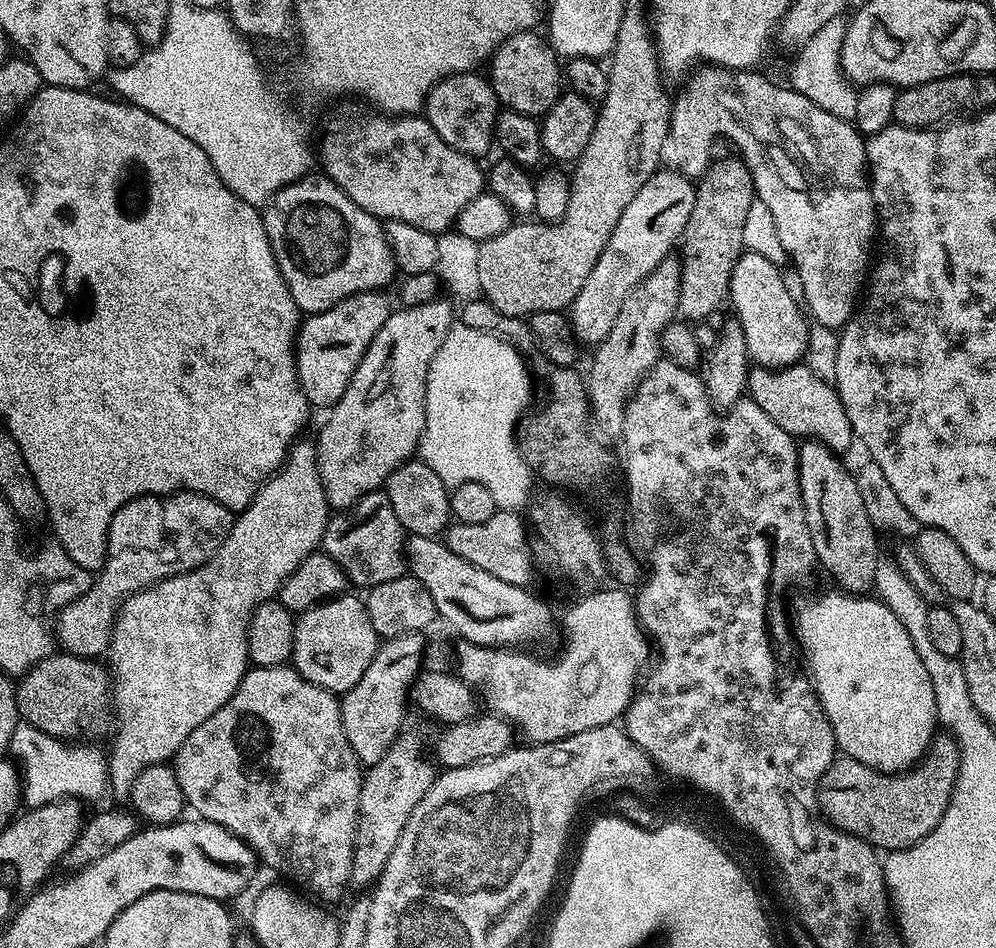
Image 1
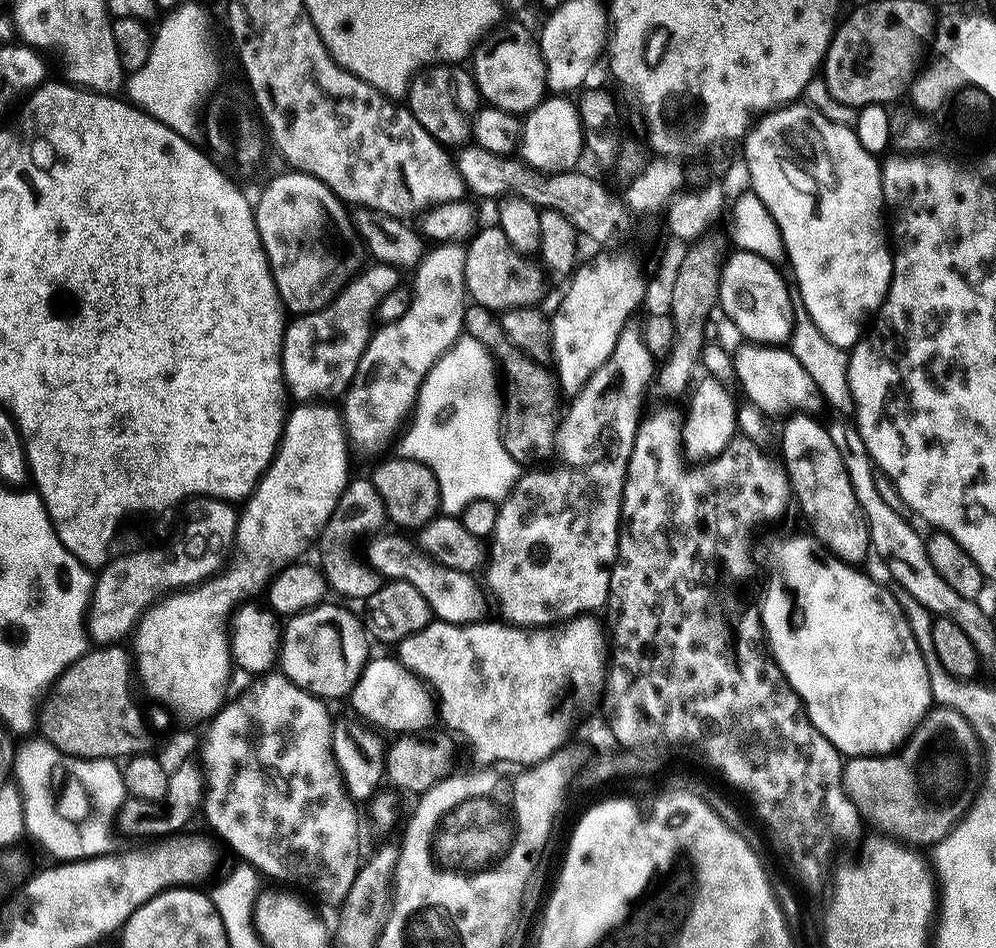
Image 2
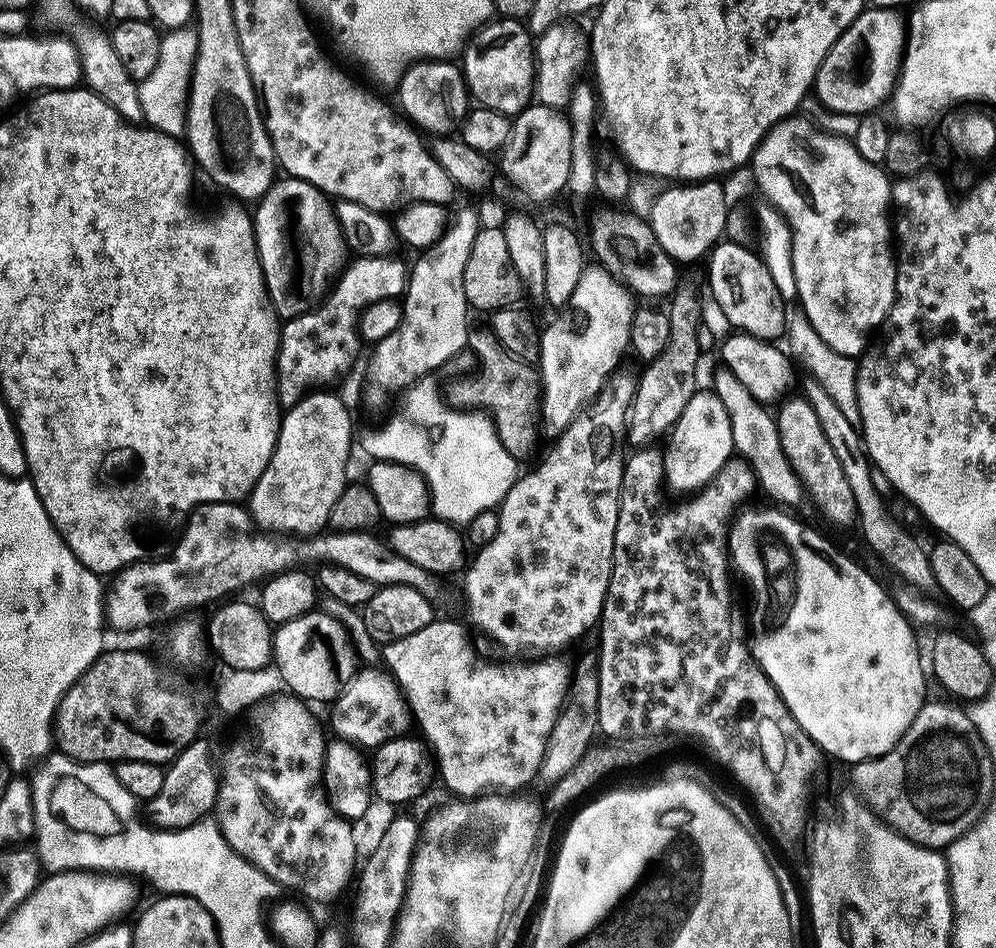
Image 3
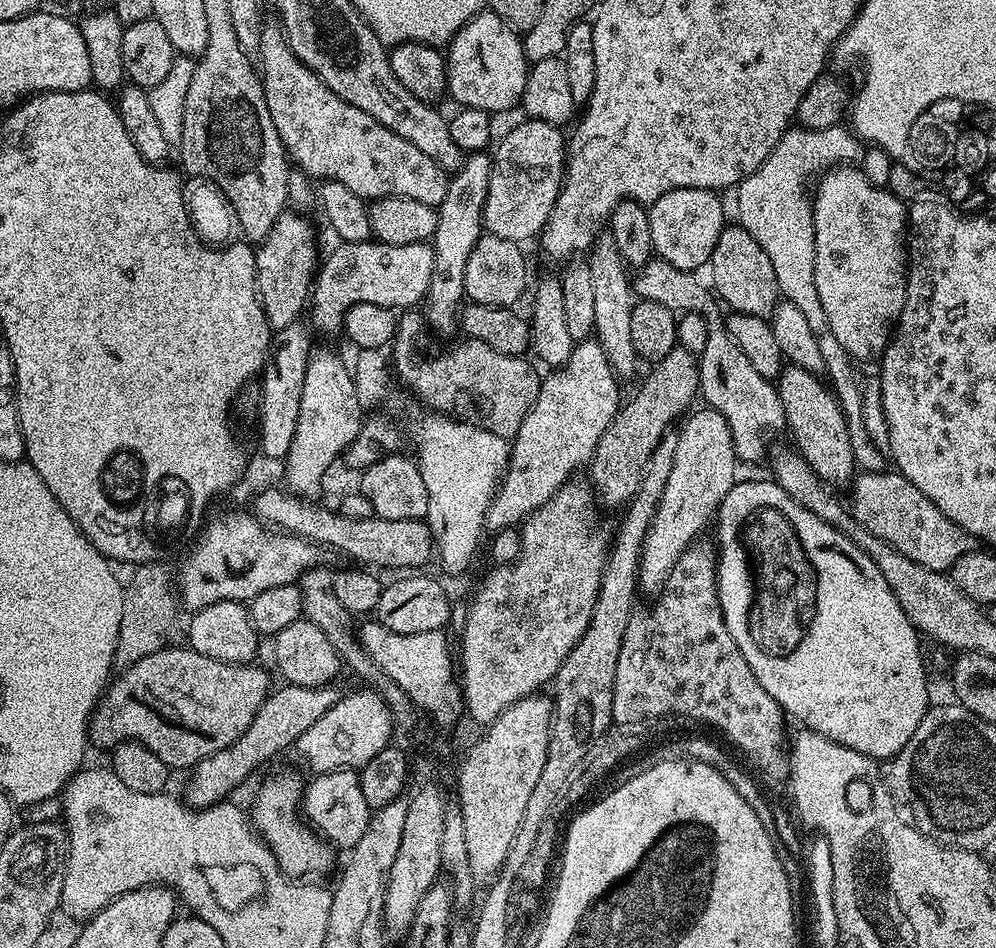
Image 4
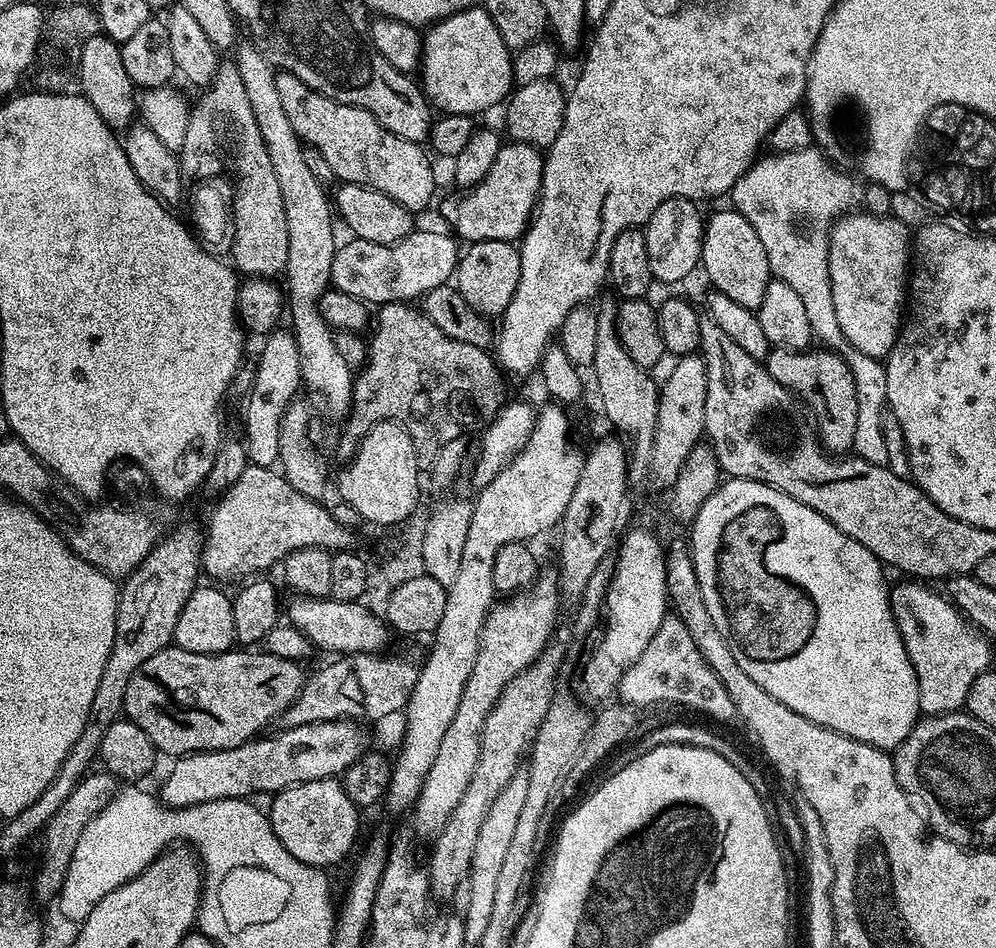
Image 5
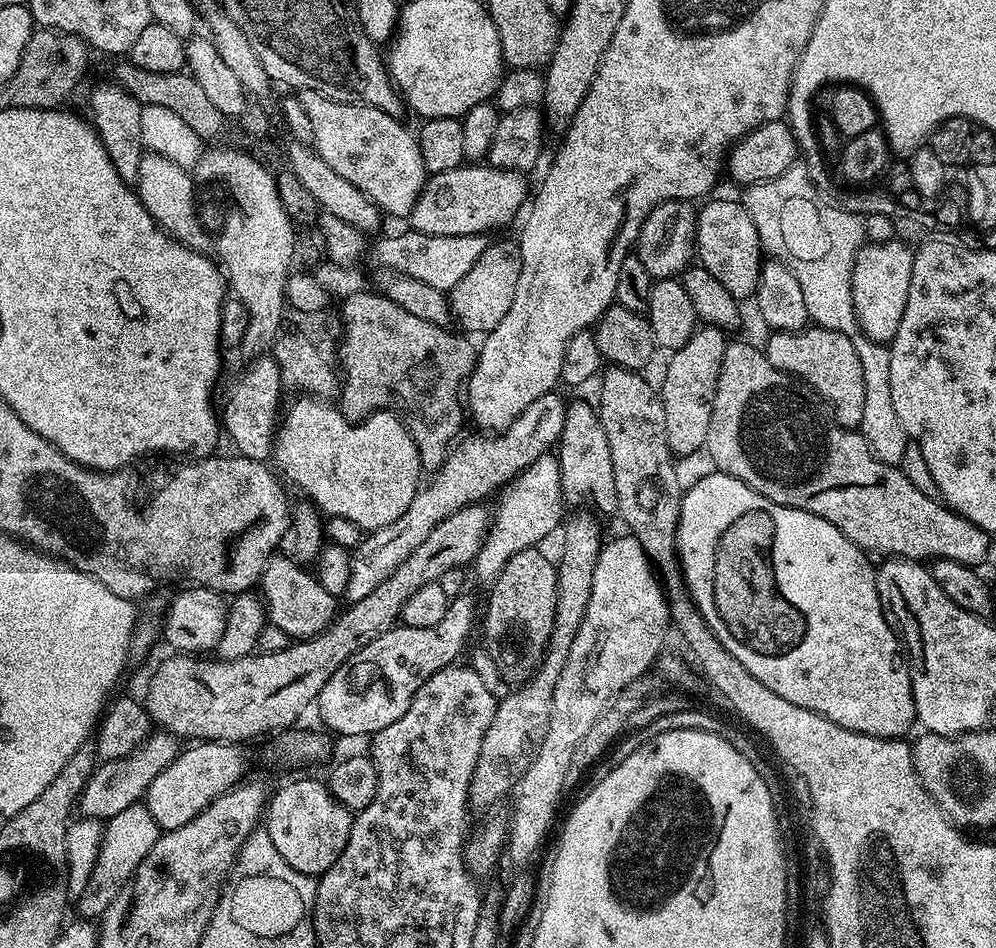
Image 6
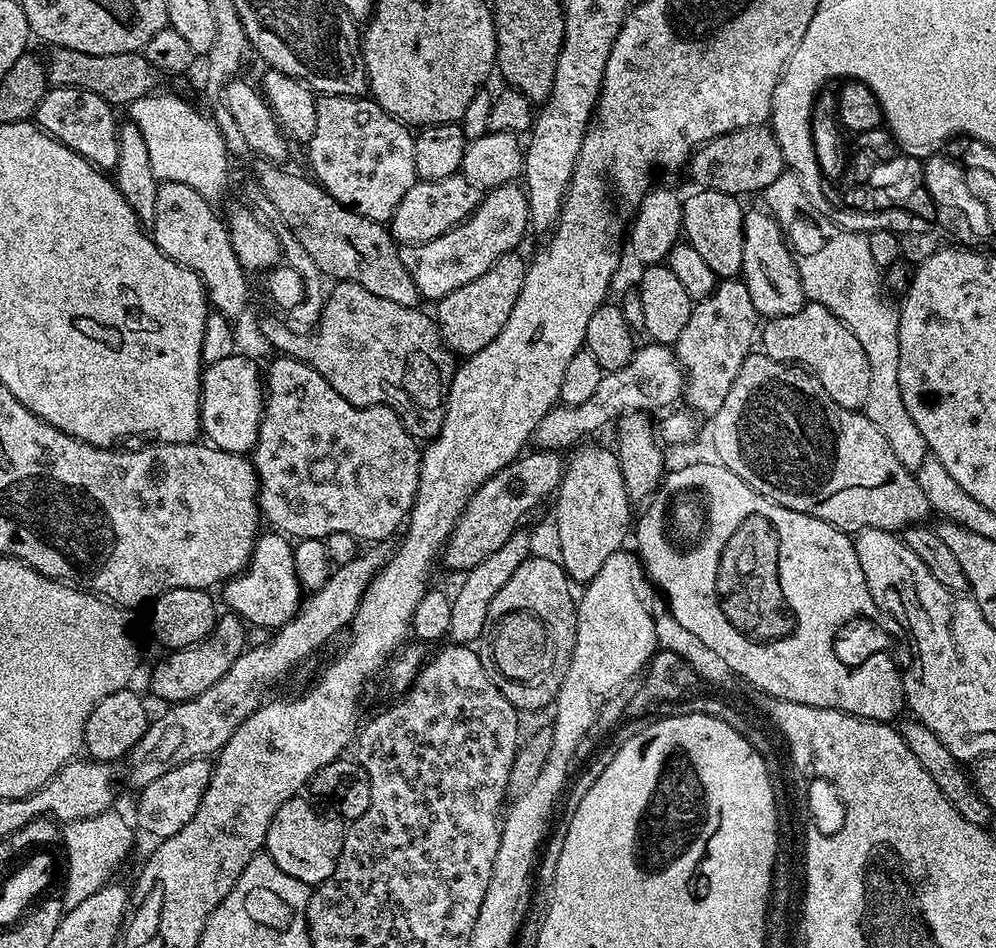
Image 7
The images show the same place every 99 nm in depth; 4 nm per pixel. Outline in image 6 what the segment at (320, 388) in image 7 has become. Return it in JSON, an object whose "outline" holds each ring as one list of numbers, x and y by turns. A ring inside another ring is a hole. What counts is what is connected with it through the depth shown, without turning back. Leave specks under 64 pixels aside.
{"outline":[[307,394,295,398,297,400,289,406,288,413,286,408,279,417,276,429,274,461,279,475,285,481,293,480,325,517,350,518,350,522,357,524,361,530,375,530,390,526,390,522,398,522,398,518,406,514,410,502,414,502,422,484,420,455,403,420,396,413,385,410,352,424,335,403]]}

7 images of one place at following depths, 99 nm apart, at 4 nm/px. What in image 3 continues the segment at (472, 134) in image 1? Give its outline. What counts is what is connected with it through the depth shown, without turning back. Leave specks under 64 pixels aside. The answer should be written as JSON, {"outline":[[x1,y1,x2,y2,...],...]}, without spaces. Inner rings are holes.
{"outline":[[421,62,412,65,405,70,398,91,401,108,399,111,417,129,425,133,437,132,435,135,440,138,455,133,470,111,470,93,464,82,464,73,457,65,455,68,452,62]]}

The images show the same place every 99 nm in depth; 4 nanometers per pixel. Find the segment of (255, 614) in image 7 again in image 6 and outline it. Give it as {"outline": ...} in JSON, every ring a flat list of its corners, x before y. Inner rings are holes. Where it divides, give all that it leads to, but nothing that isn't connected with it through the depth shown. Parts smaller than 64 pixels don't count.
{"outline":[[273,555,258,581,258,592,264,602,267,619,289,638,307,638,325,631,338,615,337,597,331,596,316,581,307,567,301,566,289,556]]}

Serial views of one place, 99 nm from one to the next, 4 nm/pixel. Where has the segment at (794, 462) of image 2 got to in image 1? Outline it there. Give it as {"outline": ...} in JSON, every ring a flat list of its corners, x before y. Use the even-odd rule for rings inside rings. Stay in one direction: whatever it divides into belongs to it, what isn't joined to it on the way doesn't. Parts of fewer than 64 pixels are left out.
{"outline":[[805,439,797,450,797,469,800,471,801,498,805,506,806,522,809,524,810,537,814,542,814,550,819,567,825,568,839,587,853,594,868,594,873,591,876,582,876,571,882,562,880,544,876,541,878,530,870,522,870,514,866,514,866,506,862,506,862,494,858,494,858,486,853,469,843,464,841,457,822,442]]}

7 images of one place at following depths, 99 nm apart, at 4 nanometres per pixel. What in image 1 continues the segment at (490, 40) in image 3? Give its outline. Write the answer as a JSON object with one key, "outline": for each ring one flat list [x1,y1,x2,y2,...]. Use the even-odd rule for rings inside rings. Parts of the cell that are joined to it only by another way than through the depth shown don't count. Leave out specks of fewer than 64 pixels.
{"outline":[[529,30,519,32,510,38,506,38,498,45,496,51,490,57,492,64,492,76,490,83,496,92,496,99,505,109,513,112,525,112,528,116,539,117,548,111,557,97,562,92,562,64,558,56,552,49,552,45,543,35,539,36,539,31]]}

